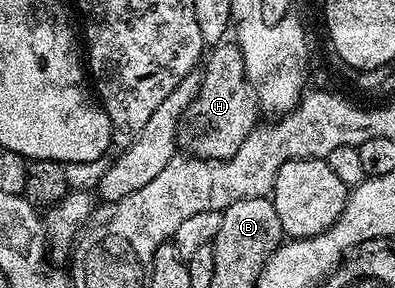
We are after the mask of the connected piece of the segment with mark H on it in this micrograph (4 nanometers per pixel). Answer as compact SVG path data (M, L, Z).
M220 42L206 53L201 68L203 81L185 117L185 136L187 132L190 155L201 160L229 159L241 150L241 142L245 142L247 135L257 126L257 101L247 82L243 55L238 43L227 43Z

